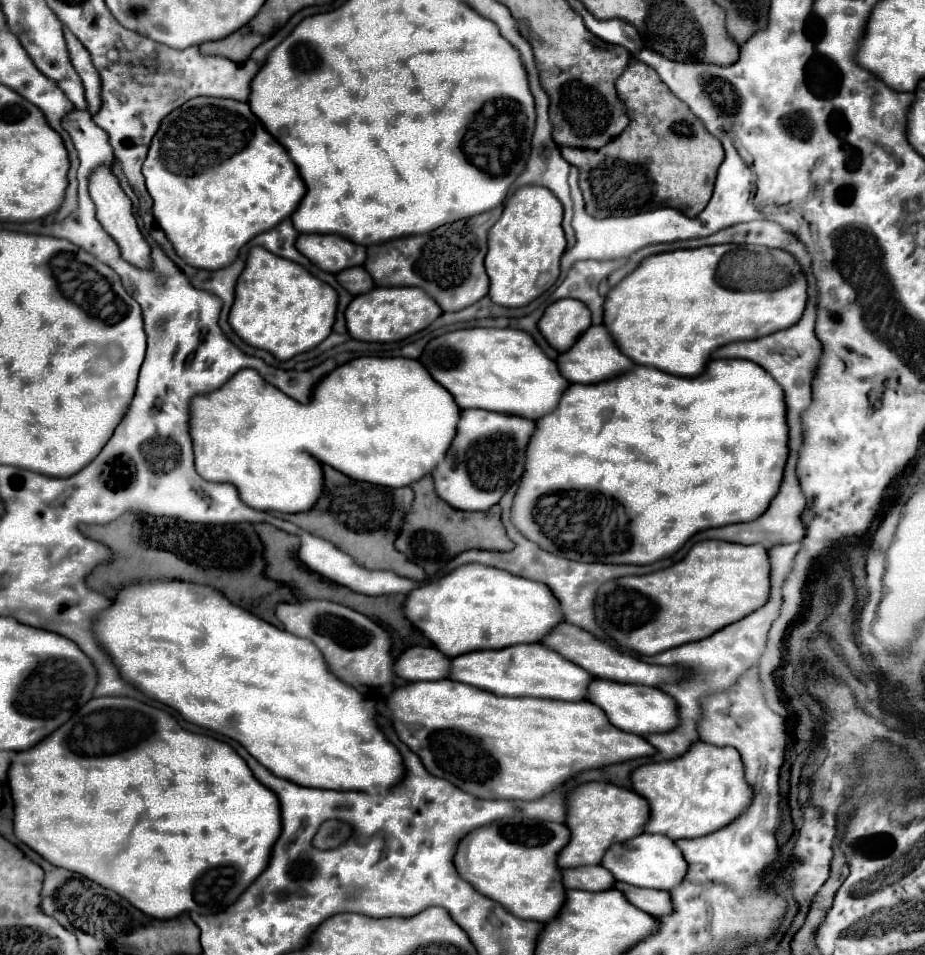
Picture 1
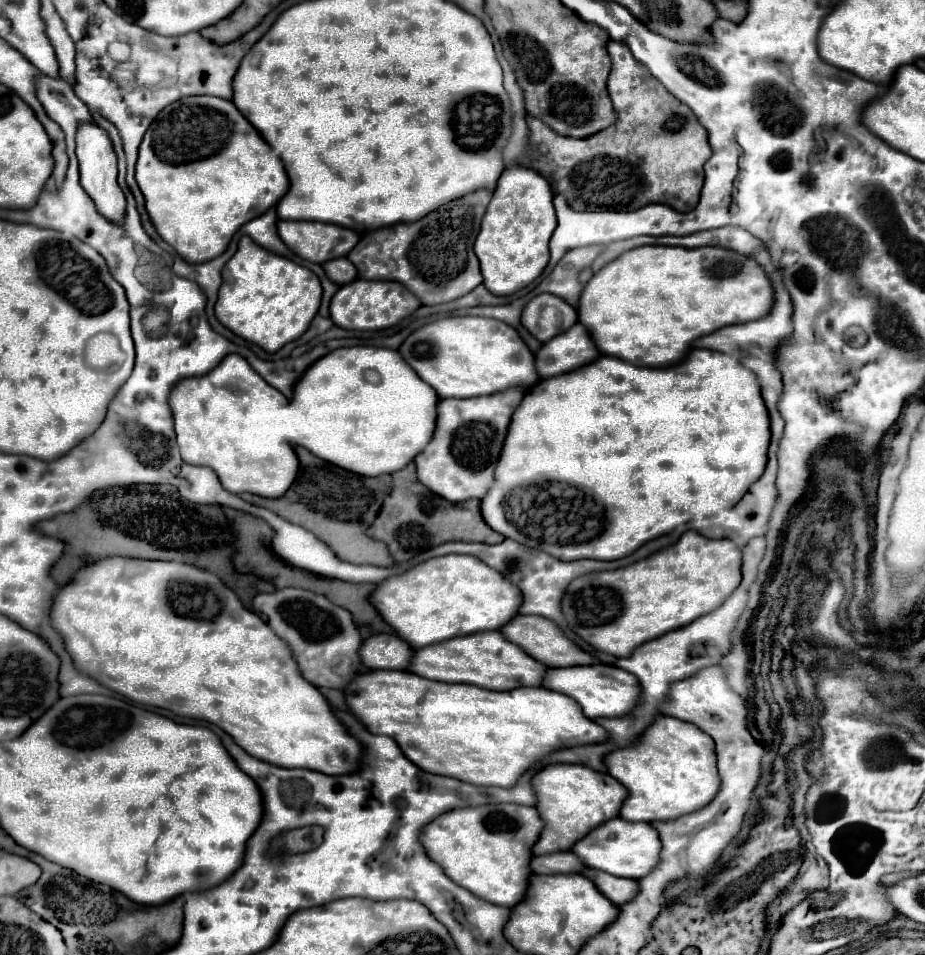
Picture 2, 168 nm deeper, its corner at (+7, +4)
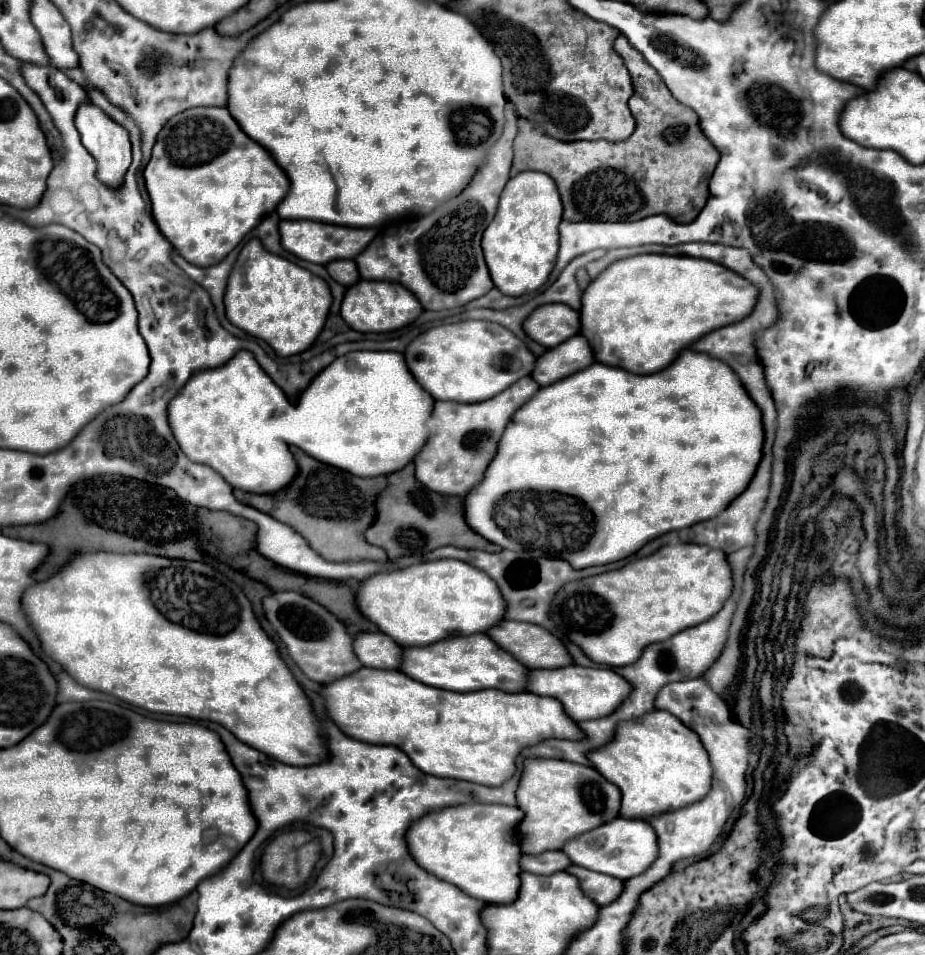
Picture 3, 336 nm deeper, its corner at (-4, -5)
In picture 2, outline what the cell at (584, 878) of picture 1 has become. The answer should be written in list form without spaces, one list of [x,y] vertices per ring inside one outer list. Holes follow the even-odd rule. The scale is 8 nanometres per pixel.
[[[570,851],[570,853],[548,853],[542,857],[532,857],[530,869],[534,869],[534,873],[554,875],[554,873],[580,873],[584,865]]]

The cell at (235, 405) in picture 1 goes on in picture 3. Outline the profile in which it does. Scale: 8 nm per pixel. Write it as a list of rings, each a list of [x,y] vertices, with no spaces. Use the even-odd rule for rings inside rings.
[[[241,350],[241,352],[235,354],[225,366],[219,366],[219,368],[213,368],[213,370],[203,370],[203,372],[197,372],[193,378],[189,378],[189,382],[181,388],[181,392],[177,394],[177,398],[173,398],[173,402],[169,404],[169,424],[171,424],[173,436],[177,438],[177,444],[179,444],[181,450],[191,458],[191,462],[211,466],[211,468],[217,470],[233,488],[239,488],[239,490],[245,490],[245,492],[253,492],[253,494],[273,494],[273,492],[289,486],[291,480],[293,480],[295,474],[297,474],[297,462],[295,462],[293,452],[291,452],[291,448],[297,448],[297,446],[285,444],[281,438],[277,438],[277,422],[279,422],[279,416],[281,416],[283,412],[287,412],[289,408],[293,408],[293,406],[297,404],[297,400],[299,400],[299,397],[296,399],[296,402],[290,402],[285,392],[261,370],[261,366],[255,362],[253,354],[247,352],[247,350]]]

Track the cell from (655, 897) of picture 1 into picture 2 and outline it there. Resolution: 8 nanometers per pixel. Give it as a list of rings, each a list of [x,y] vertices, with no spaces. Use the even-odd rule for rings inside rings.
[[[582,869],[584,877],[588,877],[598,891],[608,897],[614,905],[622,905],[638,893],[638,883],[634,879],[624,879],[624,877],[614,877],[610,873],[602,873],[598,869]]]

